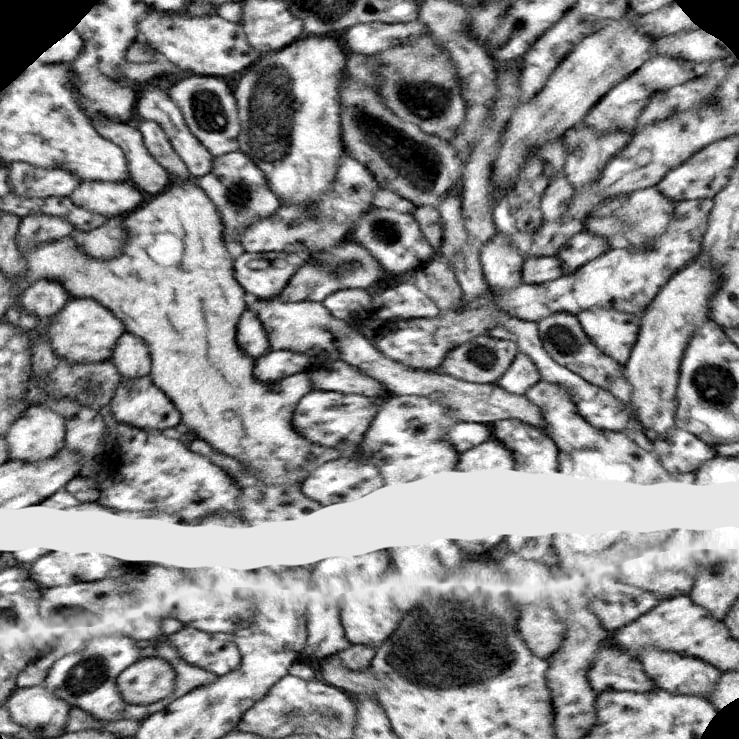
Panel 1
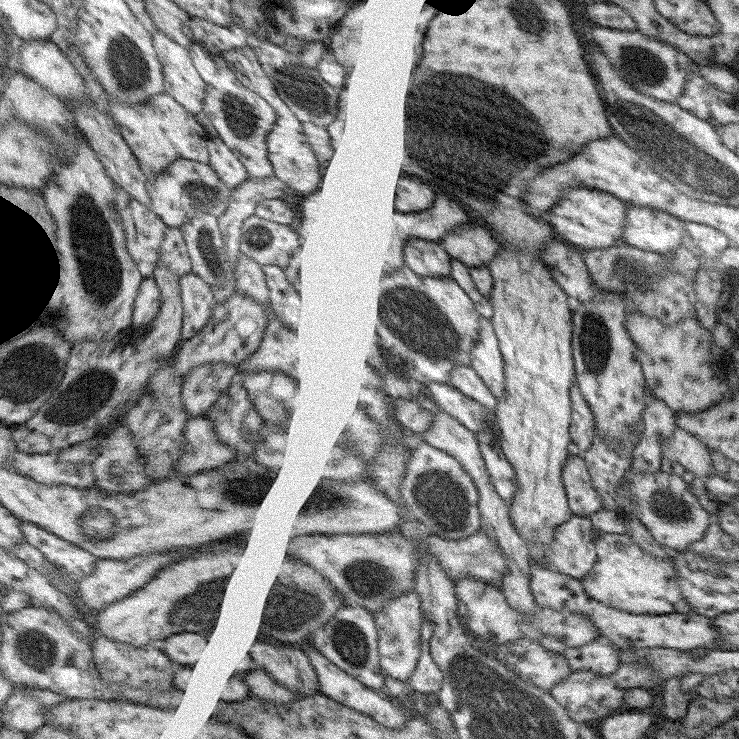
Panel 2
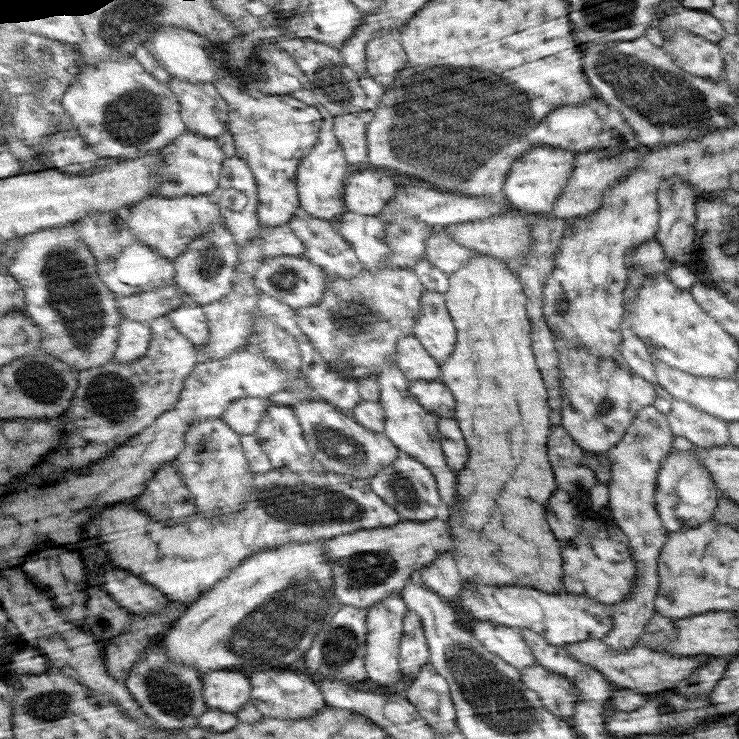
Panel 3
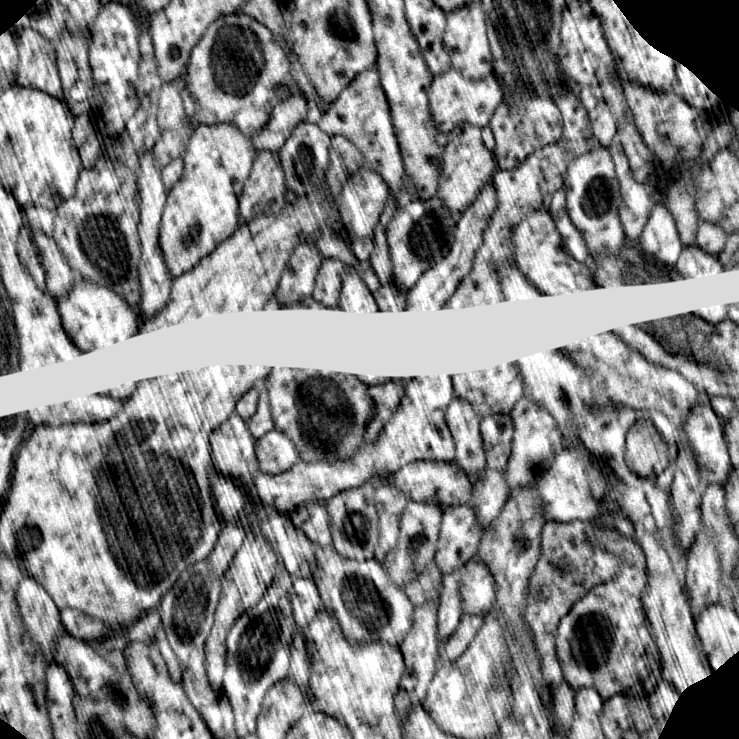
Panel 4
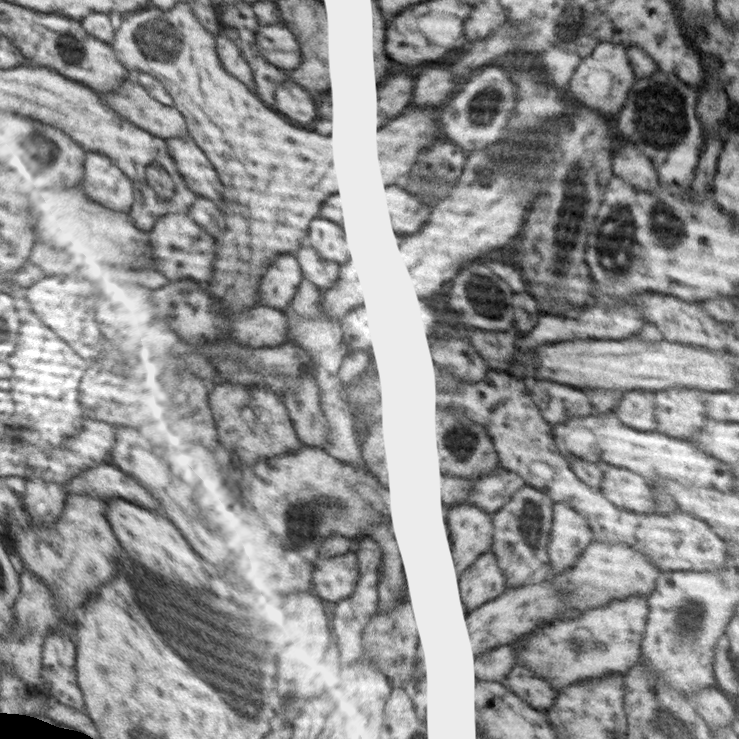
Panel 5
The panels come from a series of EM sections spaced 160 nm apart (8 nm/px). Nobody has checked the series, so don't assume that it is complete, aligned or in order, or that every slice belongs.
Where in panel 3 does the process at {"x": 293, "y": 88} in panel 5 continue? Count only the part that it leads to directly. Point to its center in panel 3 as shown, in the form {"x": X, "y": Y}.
{"x": 507, "y": 643}

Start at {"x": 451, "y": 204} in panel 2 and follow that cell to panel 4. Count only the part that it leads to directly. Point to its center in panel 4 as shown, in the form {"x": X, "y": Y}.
{"x": 415, "y": 429}

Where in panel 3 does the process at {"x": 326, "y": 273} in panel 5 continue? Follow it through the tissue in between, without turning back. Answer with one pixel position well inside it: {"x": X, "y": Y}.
{"x": 338, "y": 440}

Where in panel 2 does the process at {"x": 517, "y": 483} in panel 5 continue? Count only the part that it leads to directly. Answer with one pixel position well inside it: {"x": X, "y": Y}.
{"x": 275, "y": 210}

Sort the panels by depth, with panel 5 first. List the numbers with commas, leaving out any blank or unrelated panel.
5, 1, 3, 2, 4

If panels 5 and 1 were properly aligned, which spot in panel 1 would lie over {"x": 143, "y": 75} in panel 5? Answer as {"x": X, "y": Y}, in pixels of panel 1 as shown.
{"x": 11, "y": 311}

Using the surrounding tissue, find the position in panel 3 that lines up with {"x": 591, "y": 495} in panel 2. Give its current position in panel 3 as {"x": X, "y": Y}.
{"x": 580, "y": 469}

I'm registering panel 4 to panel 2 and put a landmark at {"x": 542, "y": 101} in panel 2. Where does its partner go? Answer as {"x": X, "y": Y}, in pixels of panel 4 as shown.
{"x": 62, "y": 481}

